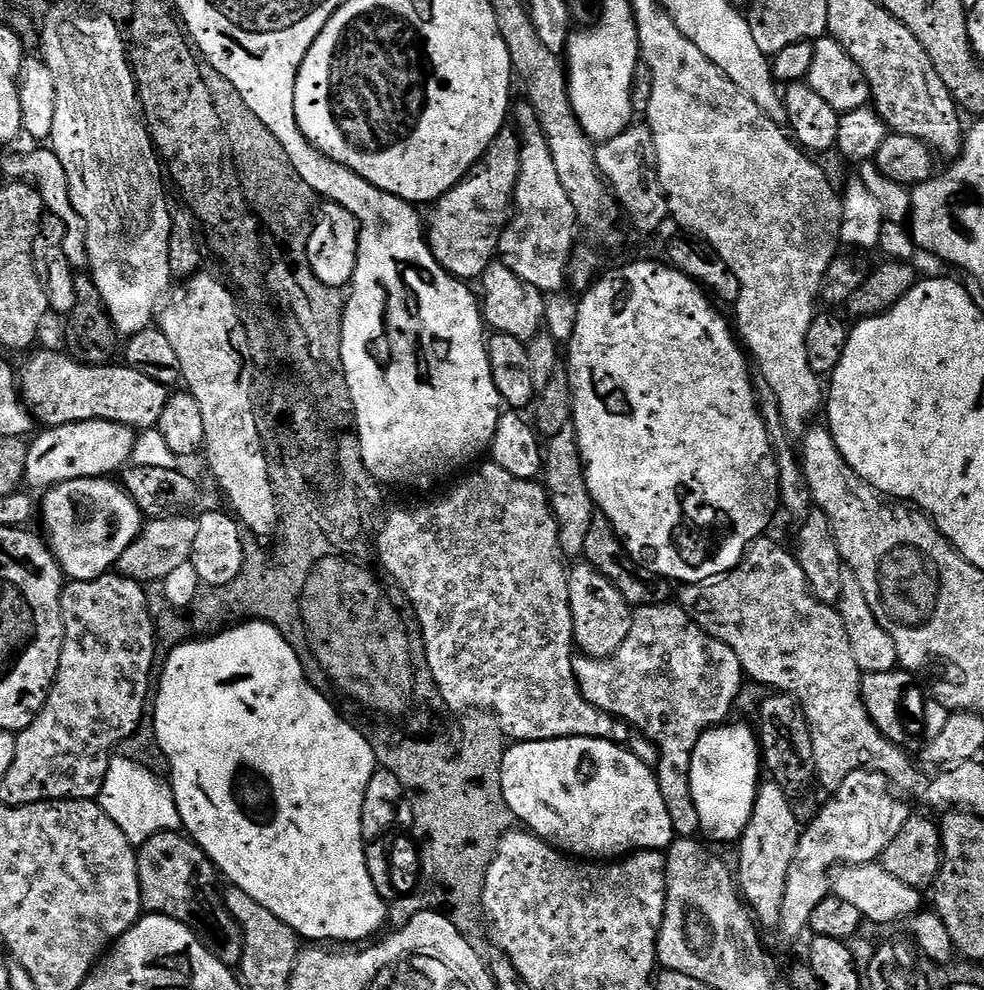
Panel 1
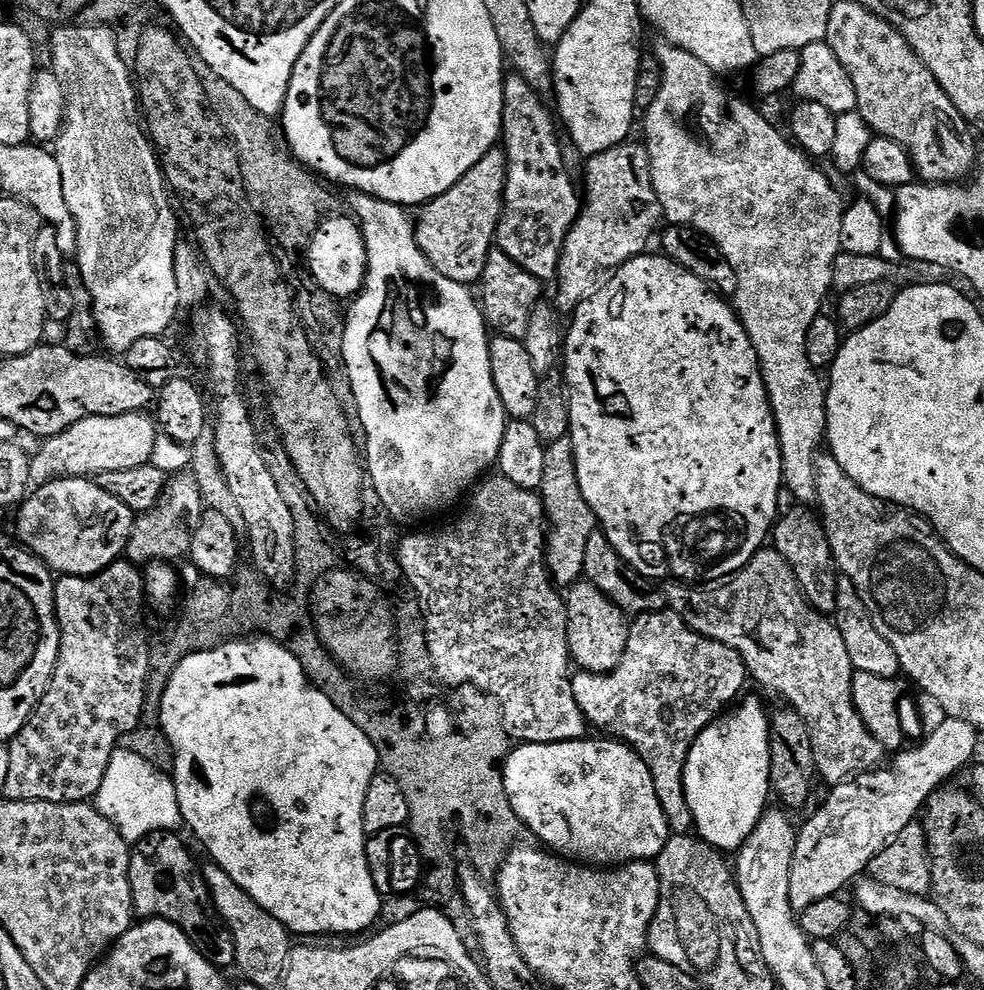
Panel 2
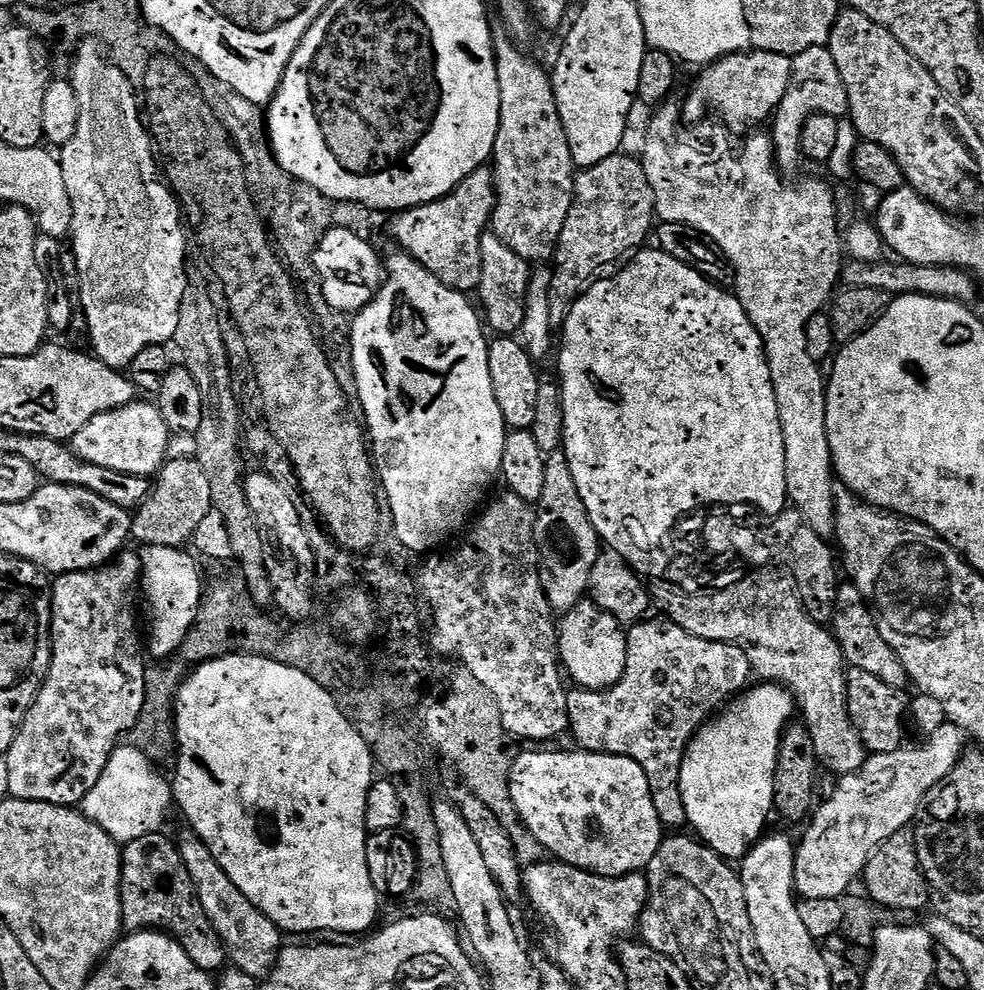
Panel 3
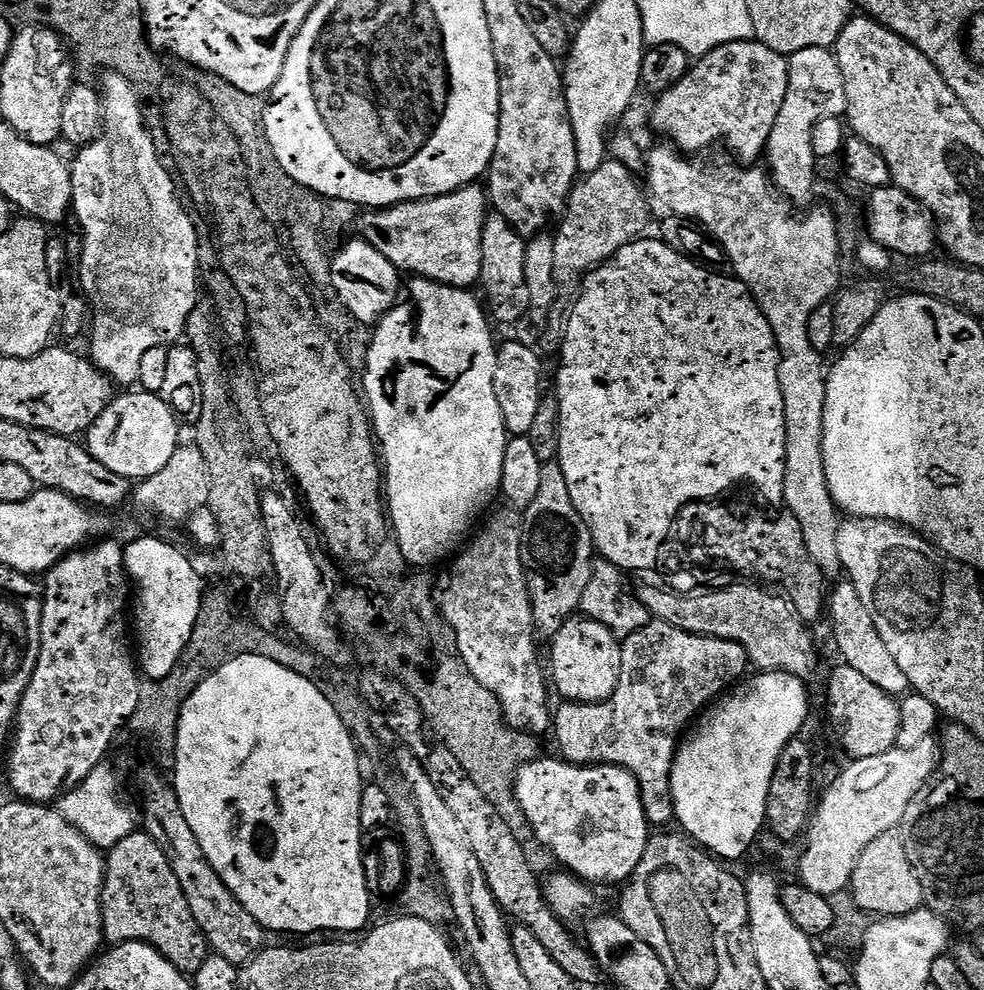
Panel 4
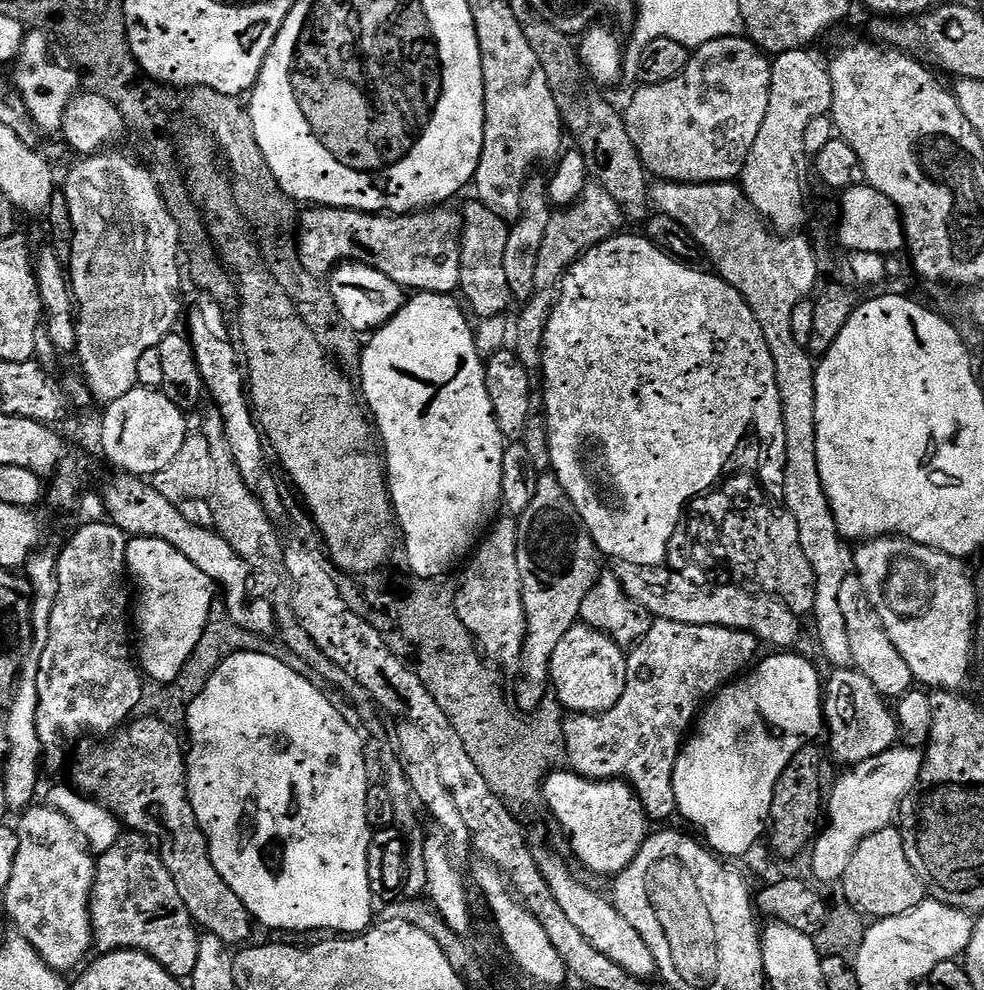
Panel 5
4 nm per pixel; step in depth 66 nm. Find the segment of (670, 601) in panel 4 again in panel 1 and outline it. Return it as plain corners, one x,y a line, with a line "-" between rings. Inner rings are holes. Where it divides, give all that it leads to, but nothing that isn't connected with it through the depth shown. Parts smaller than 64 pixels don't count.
761,538
755,540
746,549
739,568
732,569
727,576
721,576
715,582
702,584
684,584
678,592
680,607
690,614
690,618
706,634
718,638
734,654
738,654
740,670
749,681
757,680
765,684
768,690
796,697
803,708
814,746
814,766
816,780
827,790
834,790
846,782
846,778
855,772
877,772
882,774
897,789
912,788
919,782
920,776
912,765
912,760
903,751
901,745
887,740
878,726
866,714
860,689
861,671
858,662
854,662
854,650
850,650
850,634
842,622
839,611
833,605
818,602
802,574
802,566
795,555
788,552
776,540

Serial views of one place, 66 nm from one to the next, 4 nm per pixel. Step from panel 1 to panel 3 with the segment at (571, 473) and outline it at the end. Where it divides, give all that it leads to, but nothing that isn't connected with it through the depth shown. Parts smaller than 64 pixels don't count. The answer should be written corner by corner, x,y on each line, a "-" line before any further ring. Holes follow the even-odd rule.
562,450
546,456
546,482
534,511
534,542
542,590
553,613
563,614
589,595
590,570
602,551
602,541
586,514
578,486
574,486
574,474
570,474
570,462

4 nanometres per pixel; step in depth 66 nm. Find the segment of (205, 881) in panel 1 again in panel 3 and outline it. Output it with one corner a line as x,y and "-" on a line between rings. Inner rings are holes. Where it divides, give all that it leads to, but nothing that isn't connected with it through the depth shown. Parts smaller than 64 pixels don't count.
163,831
151,832
149,836
123,845
120,897
124,928
166,932
180,941
194,966
209,974
219,973
228,960
228,951
196,901
196,891
180,857
177,841
164,835

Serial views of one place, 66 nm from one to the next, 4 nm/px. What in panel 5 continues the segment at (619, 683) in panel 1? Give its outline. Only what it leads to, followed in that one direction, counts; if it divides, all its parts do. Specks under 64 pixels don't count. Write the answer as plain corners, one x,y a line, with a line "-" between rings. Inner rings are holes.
653,619
650,630
627,653
626,690
622,690
622,698
618,698
616,705
599,714
572,714
565,719
567,767
587,780
624,781
640,799
649,821
675,817
678,809
672,785
674,766
686,733
693,727
705,701
725,684
735,681
757,659
756,648
758,641
751,632

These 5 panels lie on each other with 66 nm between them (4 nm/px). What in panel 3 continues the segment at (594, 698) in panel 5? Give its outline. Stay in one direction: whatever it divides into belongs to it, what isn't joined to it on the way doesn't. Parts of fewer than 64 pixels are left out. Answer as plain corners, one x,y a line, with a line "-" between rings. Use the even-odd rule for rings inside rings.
590,598
578,601
569,612
559,617
558,639
563,671
575,687
602,692
605,688
613,688
622,678
628,653
625,625
606,614
606,610
599,608

